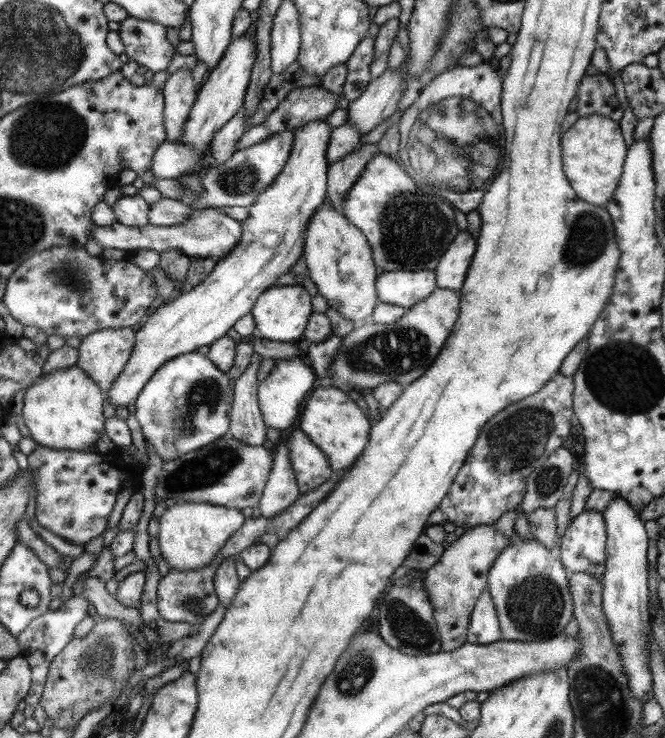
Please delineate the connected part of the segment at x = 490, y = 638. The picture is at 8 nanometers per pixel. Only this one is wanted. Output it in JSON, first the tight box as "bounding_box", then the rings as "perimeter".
{"bounding_box":[468,588,502,645],"perimeter":[[[486,588],[470,617],[468,642],[489,645],[500,640],[502,633],[496,603]]]}

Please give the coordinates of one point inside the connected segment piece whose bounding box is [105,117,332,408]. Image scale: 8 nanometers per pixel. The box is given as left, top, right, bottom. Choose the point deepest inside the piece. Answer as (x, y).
(273, 242)

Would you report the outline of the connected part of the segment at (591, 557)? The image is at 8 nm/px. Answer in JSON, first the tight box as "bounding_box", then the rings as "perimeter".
{"bounding_box":[556,510,608,580],"perimeter":[[[584,510],[574,520],[571,520],[569,528],[560,541],[560,550],[556,552],[556,555],[561,559],[562,566],[566,567],[567,572],[589,572],[603,580],[606,557],[608,556],[608,532],[602,512]]]}

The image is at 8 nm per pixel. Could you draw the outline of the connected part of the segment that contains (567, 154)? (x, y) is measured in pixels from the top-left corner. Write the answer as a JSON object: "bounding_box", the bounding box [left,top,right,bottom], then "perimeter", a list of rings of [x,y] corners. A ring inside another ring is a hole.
{"bounding_box":[561,114,628,207],"perimeter":[[[599,114],[579,117],[561,138],[561,146],[565,174],[578,198],[598,207],[608,205],[620,186],[627,157],[628,148],[626,140],[622,138],[620,126],[614,119]]]}

